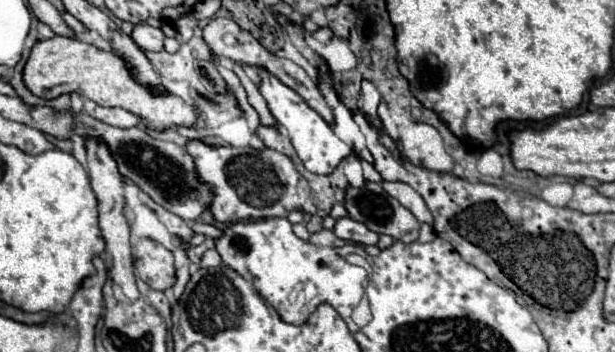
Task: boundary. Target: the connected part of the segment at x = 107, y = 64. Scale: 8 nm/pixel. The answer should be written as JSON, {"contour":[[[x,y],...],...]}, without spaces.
{"contour":[[[54,36],[50,40],[38,40],[22,70],[22,78],[26,88],[44,100],[76,92],[88,100],[94,100],[100,106],[118,106],[132,114],[138,114],[140,118],[146,120],[148,128],[164,130],[172,126],[180,128],[196,124],[194,108],[182,102],[182,98],[172,94],[166,96],[150,94],[146,86],[132,80],[122,58],[118,58],[114,52],[104,52],[92,44],[78,42],[74,38]]]}

